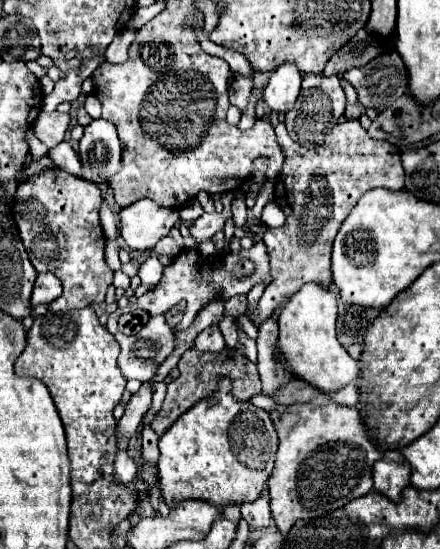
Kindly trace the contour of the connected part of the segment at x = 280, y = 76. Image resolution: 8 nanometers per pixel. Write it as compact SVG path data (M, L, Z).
M285 62L271 72L269 84L263 90L263 100L275 112L287 112L293 108L301 90L301 72L293 62Z

